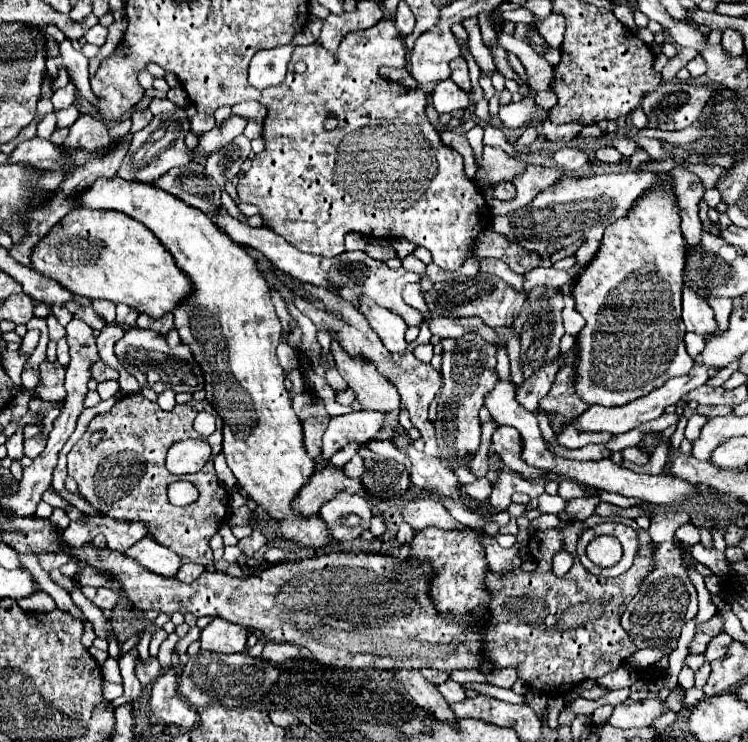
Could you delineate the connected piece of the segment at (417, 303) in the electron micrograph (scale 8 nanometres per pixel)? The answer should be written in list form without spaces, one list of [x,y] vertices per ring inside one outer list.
[[[409,283],[406,285],[402,296],[404,301],[413,308],[426,313],[431,313],[422,294],[420,283]]]

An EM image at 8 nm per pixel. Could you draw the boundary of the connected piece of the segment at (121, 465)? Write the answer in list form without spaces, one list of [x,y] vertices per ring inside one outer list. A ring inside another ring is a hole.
[[[130,395],[120,399],[108,413],[96,415],[82,439],[68,453],[68,475],[78,483],[80,495],[102,515],[124,519],[124,521],[142,521],[148,527],[150,537],[164,543],[164,547],[176,551],[184,563],[194,563],[204,557],[210,549],[208,541],[218,531],[218,527],[228,517],[228,491],[218,483],[212,459],[222,451],[222,419],[216,409],[204,401],[188,401],[176,405],[172,411],[162,411],[158,403],[148,401],[144,395]],[[198,411],[210,411],[216,417],[216,433],[202,437],[192,429],[192,421]],[[104,429],[106,437],[98,447],[90,447],[88,439],[94,431]],[[186,437],[204,439],[212,447],[212,455],[204,469],[187,475],[172,475],[166,469],[166,453],[172,443]],[[174,481],[191,482],[200,491],[196,503],[188,507],[170,505],[166,489]]]

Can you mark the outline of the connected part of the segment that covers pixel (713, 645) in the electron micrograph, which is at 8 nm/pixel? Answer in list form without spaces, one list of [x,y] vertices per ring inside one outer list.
[[[720,633],[718,637],[714,637],[706,649],[706,661],[714,661],[714,659],[720,659],[724,657],[724,653],[728,653],[728,647],[732,643],[732,637],[728,633]]]

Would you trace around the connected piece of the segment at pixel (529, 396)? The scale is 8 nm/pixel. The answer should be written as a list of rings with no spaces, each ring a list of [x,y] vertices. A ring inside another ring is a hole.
[[[554,359],[552,363],[548,365],[542,365],[538,371],[534,371],[520,387],[518,387],[518,395],[516,395],[516,401],[526,407],[528,411],[534,411],[538,409],[538,401],[542,397],[548,395],[552,383],[554,383],[554,377],[556,373],[560,371],[560,361]]]

